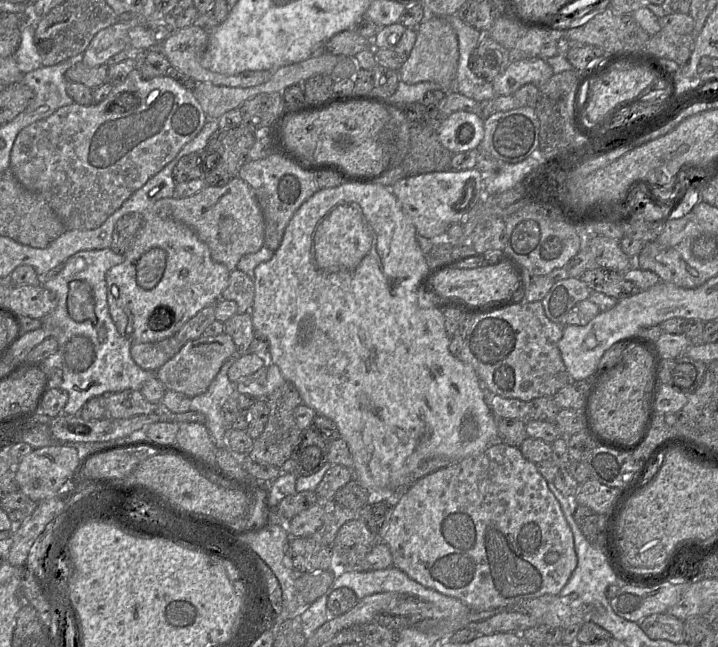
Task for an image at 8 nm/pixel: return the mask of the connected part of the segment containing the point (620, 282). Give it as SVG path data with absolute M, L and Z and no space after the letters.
M604 268L590 269L583 272L578 278L591 291L601 292L607 296L622 299L637 292L637 287L624 279L623 272L616 272Z

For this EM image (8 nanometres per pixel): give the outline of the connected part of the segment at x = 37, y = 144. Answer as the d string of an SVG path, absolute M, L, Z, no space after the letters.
M134 68L103 101L91 105L74 102L23 128L14 141L9 169L24 188L47 201L66 230L92 230L170 163L206 121L193 91L168 75L145 78Z

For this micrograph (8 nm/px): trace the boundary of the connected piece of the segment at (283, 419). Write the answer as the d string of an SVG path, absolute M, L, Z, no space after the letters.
M285 381L265 401L269 407L268 421L262 434L254 440L248 456L257 463L280 468L290 458L302 432L295 420L295 410L302 403L302 399L294 384Z

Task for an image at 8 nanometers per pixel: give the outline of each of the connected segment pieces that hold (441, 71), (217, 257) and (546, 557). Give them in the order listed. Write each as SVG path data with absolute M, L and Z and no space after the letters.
M427 12L427 17L426 19L417 27L417 39L415 42L415 45L408 57L408 59L403 62L401 68L399 69L398 73L399 73L399 81L403 81L407 84L417 84L420 82L425 82L425 81L429 81L429 82L435 82L437 84L439 84L441 86L442 89L437 89L437 90L442 90L444 92L457 92L457 69L458 69L458 61L459 61L459 43L458 43L458 37L456 34L456 31L454 30L454 28L451 26L451 24L444 18L440 18L438 16L429 16L428 12Z
M236 176L224 186L206 186L198 193L183 199L162 198L152 206L153 213L160 207L168 207L171 218L191 228L209 248L212 259L225 265L231 272L237 268L242 256L259 251L264 245L265 222L262 209L251 187Z
M495 442L482 452L478 454L471 455L467 458L460 460L459 462L452 463L451 465L441 468L431 474L424 476L423 478L417 480L413 485L411 485L407 490L401 493L394 501L391 501L391 512L388 518L385 520L383 525L380 528L380 532L378 533L378 540L384 542L391 551L393 566L403 571L407 574L412 580L418 582L422 586L426 588L430 588L436 590L437 592L444 594L446 596L450 596L458 599L463 604L468 606L472 611L488 611L497 608L505 608L507 606L518 603L519 601L525 601L533 598L537 598L543 595L553 595L556 596L560 593L562 588L568 582L571 574L575 570L577 566L577 555L574 547L574 540L572 531L564 517L562 509L560 507L559 502L556 500L553 493L548 488L547 481L543 478L543 476L538 472L536 468L536 464L524 458L519 447L512 447L502 442Z

